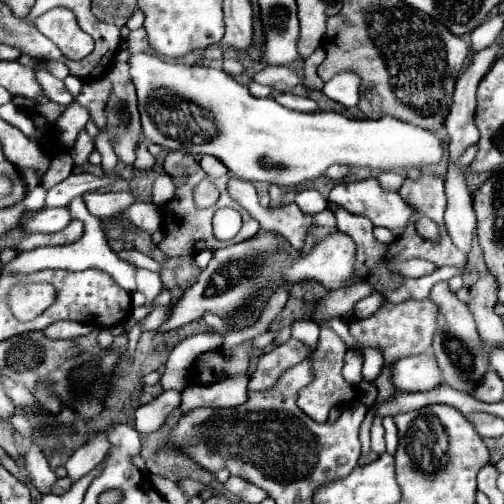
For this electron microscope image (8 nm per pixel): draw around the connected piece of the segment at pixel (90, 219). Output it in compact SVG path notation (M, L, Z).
M84 195L76 197L70 205L70 211L76 219L80 219L84 223L84 235L70 243L70 245L62 245L62 247L38 247L38 249L32 249L32 251L22 251L14 261L6 263L2 267L2 273L32 273L32 271L38 271L38 269L70 269L70 271L84 271L84 269L102 269L106 273L110 273L114 277L114 281L118 285L122 285L126 291L134 291L134 281L136 281L136 271L132 265L128 265L126 261L118 259L116 253L108 247L106 243L106 235L102 231L102 223L98 217L90 215L88 209L86 209L86 203L84 203Z

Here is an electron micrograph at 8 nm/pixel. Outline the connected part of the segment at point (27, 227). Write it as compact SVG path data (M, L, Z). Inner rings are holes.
M68 207L42 209L32 213L32 217L28 217L26 221L22 221L20 227L26 233L54 233L54 231L62 231L70 221L72 221L72 215Z

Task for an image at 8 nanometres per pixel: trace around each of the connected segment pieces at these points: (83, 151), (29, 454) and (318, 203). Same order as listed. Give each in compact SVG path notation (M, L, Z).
M82 131L82 133L80 133L80 137L78 137L78 143L76 143L74 151L72 151L74 165L76 165L76 167L82 167L84 163L88 163L88 158L92 151L94 151L92 139L90 139L90 135L88 135L86 131Z
M32 445L32 447L26 451L24 459L26 459L26 467L28 467L34 483L38 485L40 493L48 493L50 485L56 481L56 475L54 475L54 471L50 469L50 465L48 465L48 461L46 461L40 445Z
M302 189L298 195L296 195L296 205L304 211L304 213L320 213L328 207L328 199L324 199L318 191L314 189Z

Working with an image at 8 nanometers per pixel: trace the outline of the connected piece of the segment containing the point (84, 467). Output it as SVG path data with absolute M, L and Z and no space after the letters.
M98 435L92 441L86 443L86 447L78 447L72 457L68 459L68 463L64 465L68 471L68 477L72 479L72 483L76 483L78 479L82 479L86 473L90 473L96 465L102 463L106 451L108 451L108 441L106 437Z

